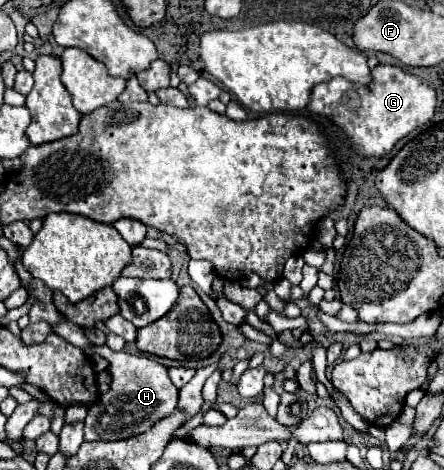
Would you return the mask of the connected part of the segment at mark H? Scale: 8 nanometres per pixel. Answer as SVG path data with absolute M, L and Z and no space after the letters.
M90 346L86 356L102 356L110 362L110 374L114 378L112 388L88 408L84 420L84 440L126 440L150 430L160 418L166 418L174 412L178 402L178 388L170 382L168 372L154 358L132 356L128 352L112 352L108 346Z

